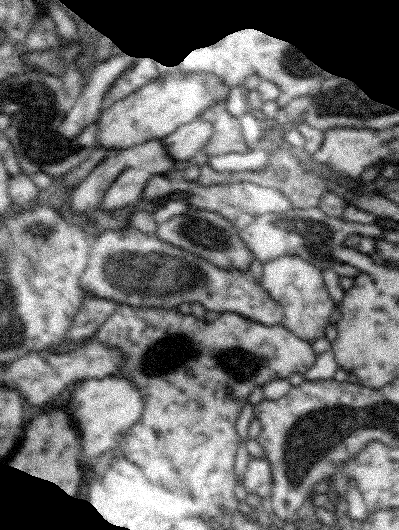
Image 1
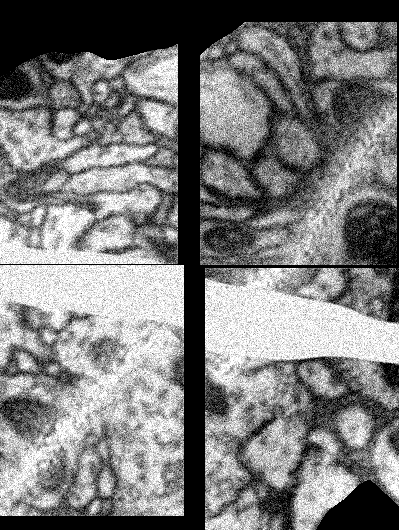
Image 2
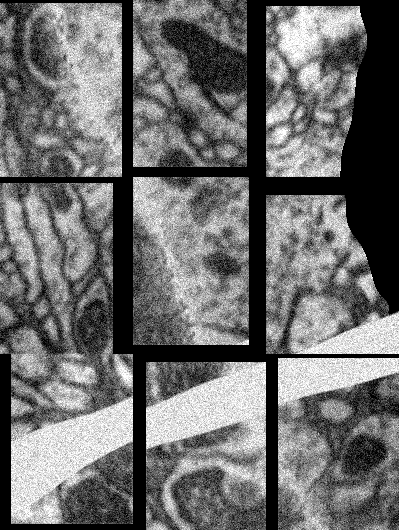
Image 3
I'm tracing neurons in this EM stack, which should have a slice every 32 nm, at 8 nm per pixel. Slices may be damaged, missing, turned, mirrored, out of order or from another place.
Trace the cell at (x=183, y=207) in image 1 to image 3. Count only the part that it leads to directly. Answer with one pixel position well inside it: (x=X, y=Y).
(x=128, y=378)

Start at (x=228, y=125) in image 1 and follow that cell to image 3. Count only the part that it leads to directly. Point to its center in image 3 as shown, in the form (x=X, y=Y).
(x=11, y=286)

